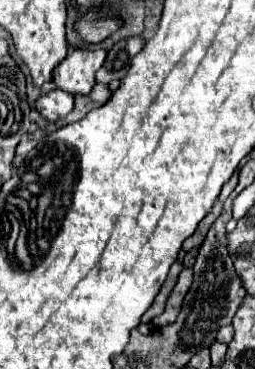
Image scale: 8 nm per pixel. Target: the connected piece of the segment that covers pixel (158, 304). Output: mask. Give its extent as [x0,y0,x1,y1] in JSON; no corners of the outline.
[142,262,182,322]

